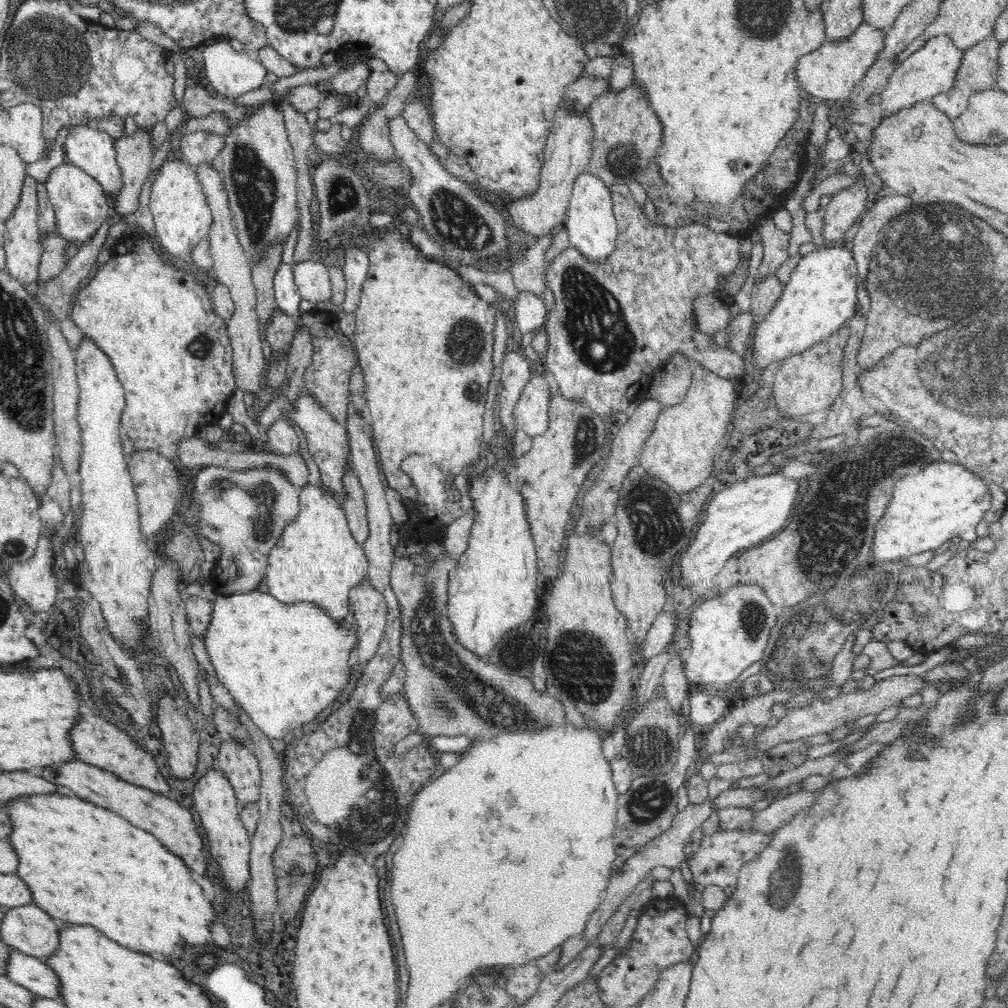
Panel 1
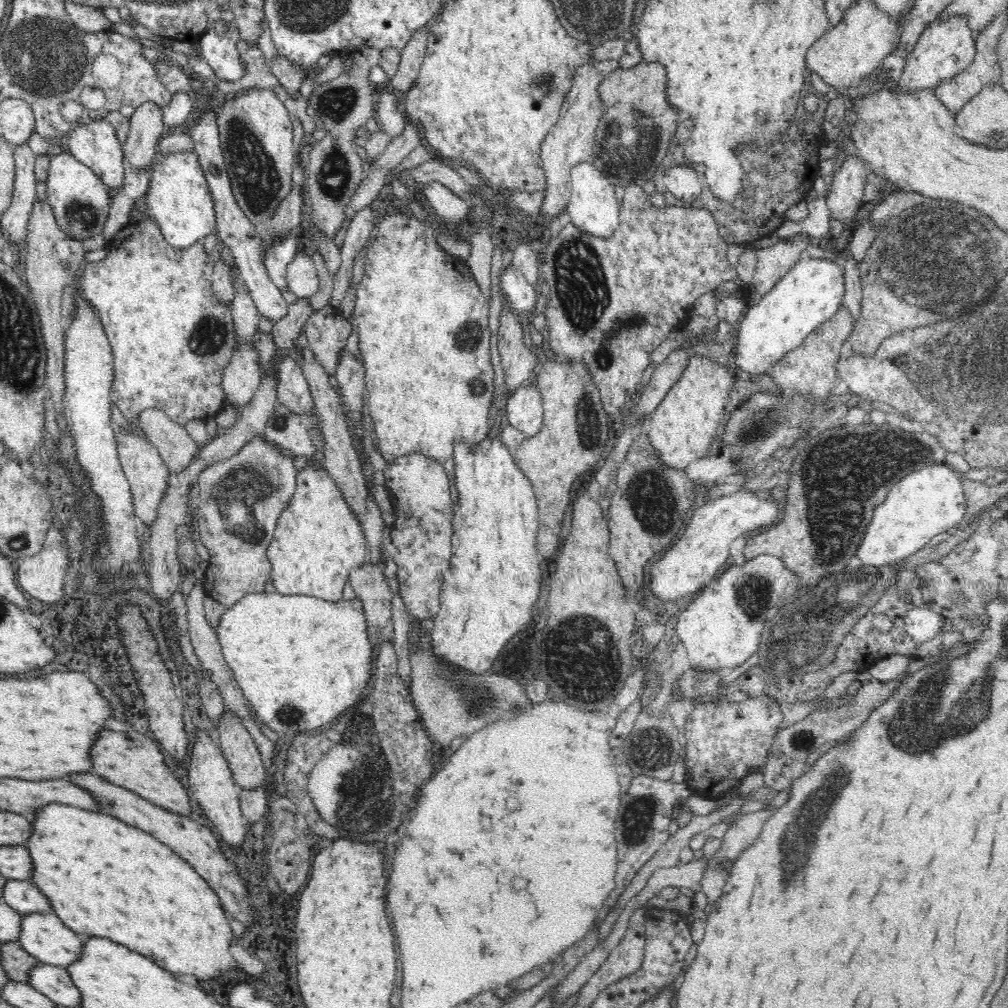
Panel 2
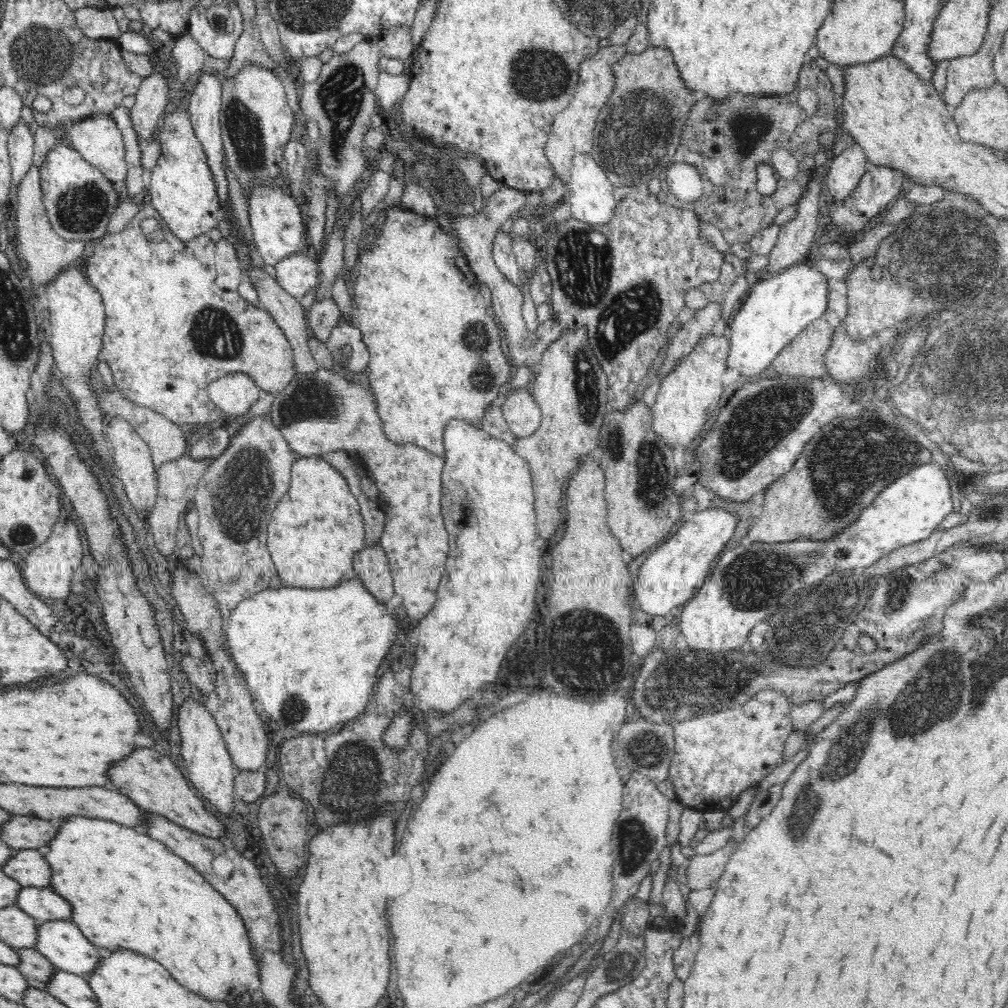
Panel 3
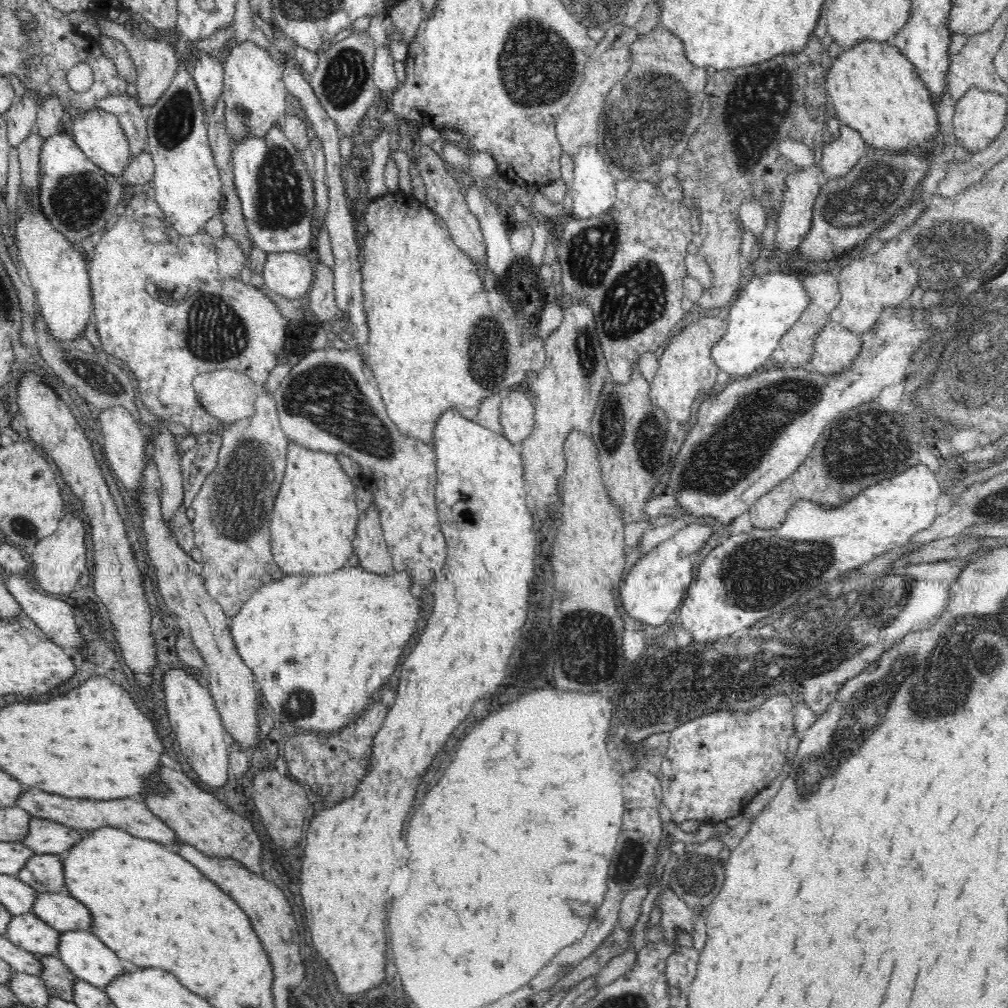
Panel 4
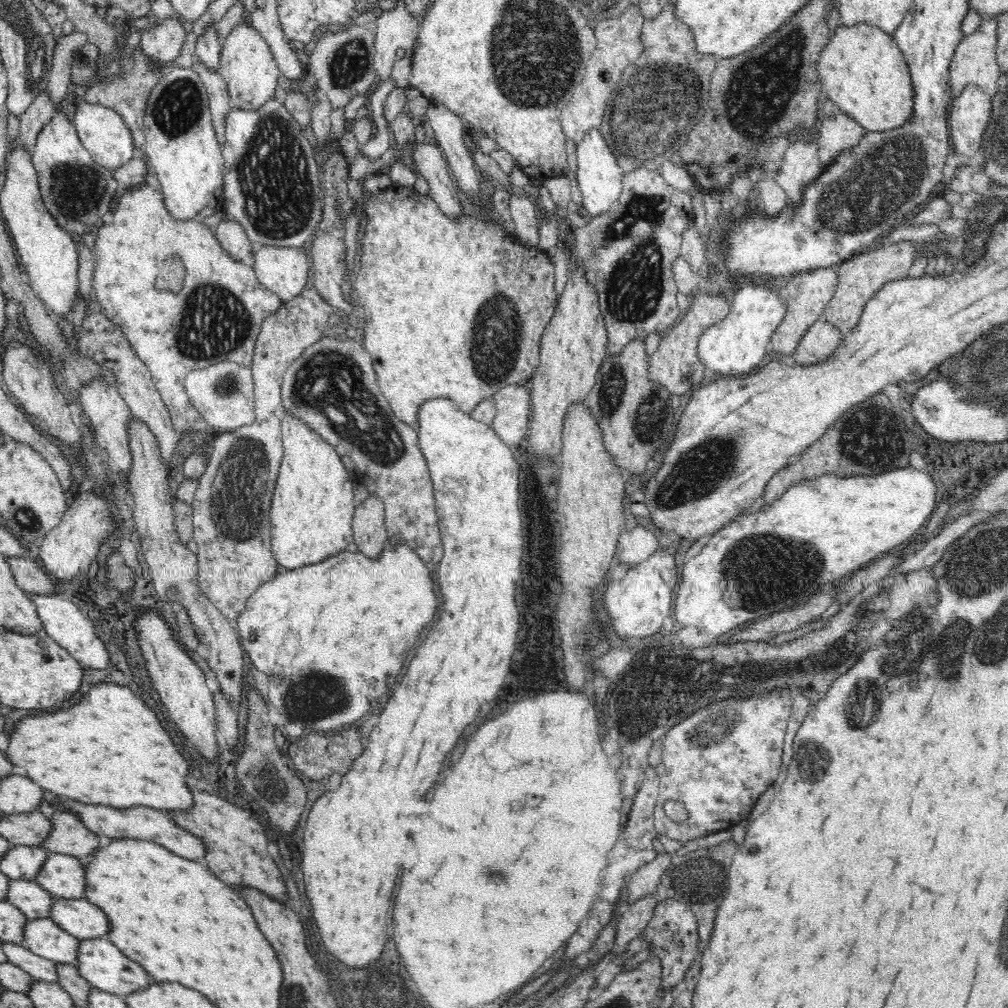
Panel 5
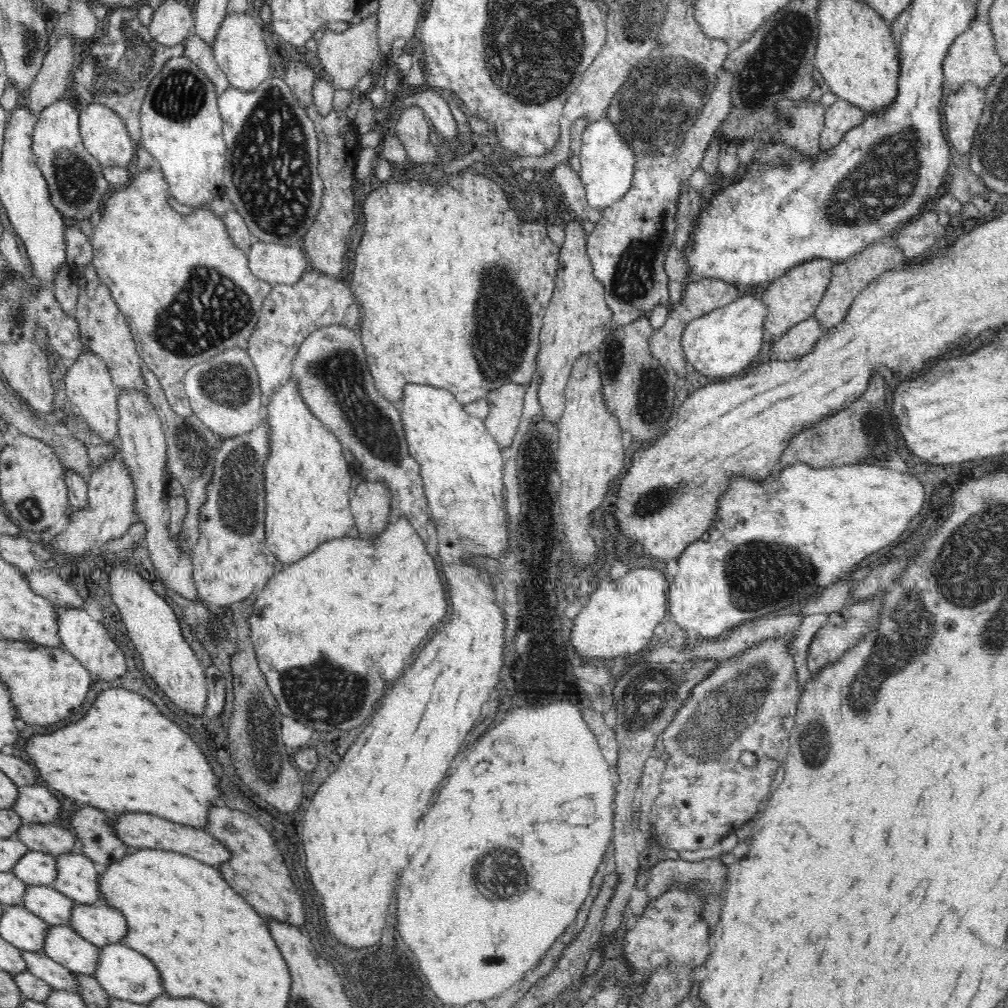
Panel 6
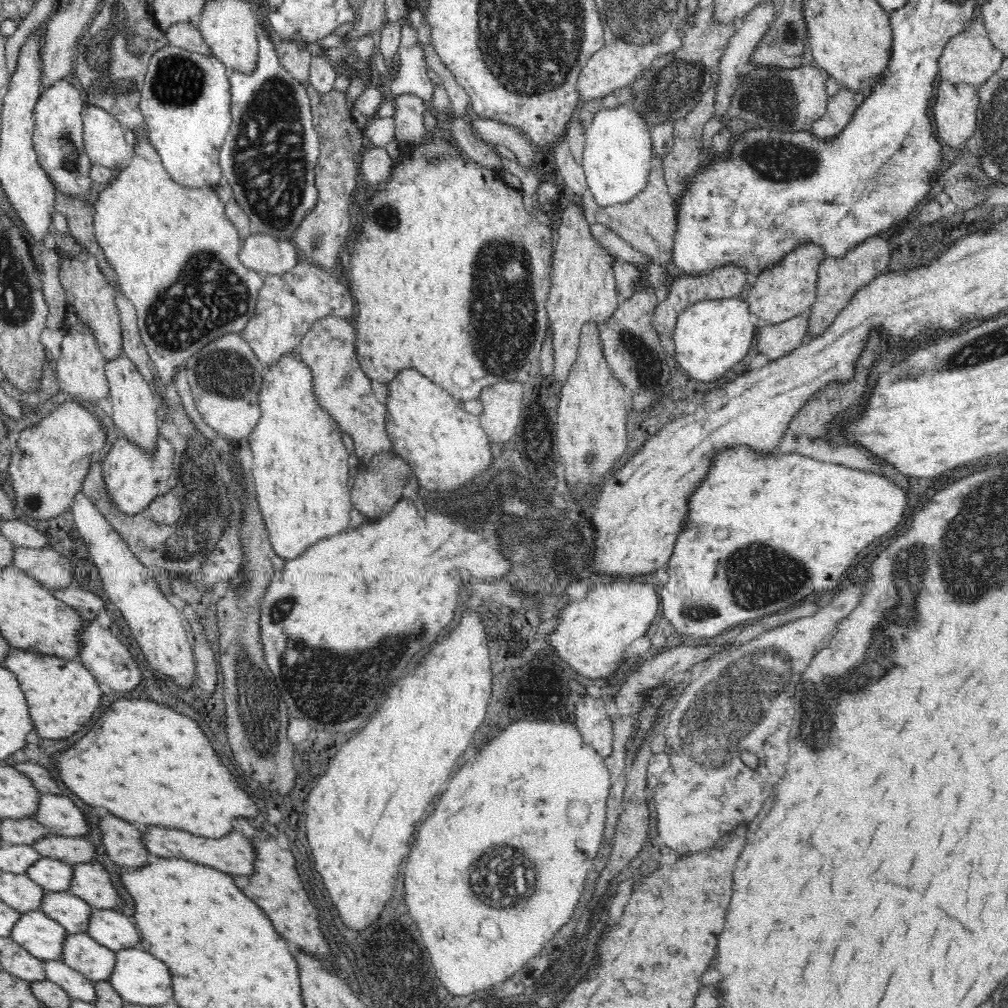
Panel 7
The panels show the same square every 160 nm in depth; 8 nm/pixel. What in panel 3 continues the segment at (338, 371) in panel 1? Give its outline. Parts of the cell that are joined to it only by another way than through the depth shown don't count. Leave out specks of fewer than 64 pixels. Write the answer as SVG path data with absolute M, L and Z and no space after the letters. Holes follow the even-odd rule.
M332 297L314 303L306 317L310 336L324 344L330 338L331 332L342 322L340 311Z

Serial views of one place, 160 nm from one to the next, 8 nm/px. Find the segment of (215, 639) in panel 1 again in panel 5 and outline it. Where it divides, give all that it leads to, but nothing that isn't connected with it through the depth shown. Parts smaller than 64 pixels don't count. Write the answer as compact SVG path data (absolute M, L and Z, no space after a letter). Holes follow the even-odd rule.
M402 543L395 549L384 549L379 559L370 559L360 551L342 551L304 568L282 568L274 580L263 582L252 593L235 629L254 667L267 676L273 708L289 722L326 732L352 725L368 710L373 711L372 700L384 699L388 680L400 676L408 652L436 610L438 596L432 575L424 561Z

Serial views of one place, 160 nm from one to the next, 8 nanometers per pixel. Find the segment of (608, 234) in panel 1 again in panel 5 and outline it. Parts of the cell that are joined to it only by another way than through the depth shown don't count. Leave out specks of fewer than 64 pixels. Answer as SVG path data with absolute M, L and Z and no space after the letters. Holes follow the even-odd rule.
M589 130L576 146L578 171L575 178L582 194L584 211L589 215L589 218L601 216L610 210L609 208L618 200L623 187L623 170L618 165L613 153L608 149L600 130Z

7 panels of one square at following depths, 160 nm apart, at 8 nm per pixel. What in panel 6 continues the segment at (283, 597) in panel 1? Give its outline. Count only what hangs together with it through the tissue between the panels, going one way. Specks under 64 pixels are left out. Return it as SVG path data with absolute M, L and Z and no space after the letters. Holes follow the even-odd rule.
M290 379L275 390L265 404L265 414L270 426L270 452L264 468L266 534L267 547L275 558L284 564L294 564L314 552L322 543L332 539L343 539L354 526L354 517L350 502L350 468L342 455L342 443L332 435L308 410L300 391L296 389L296 381Z

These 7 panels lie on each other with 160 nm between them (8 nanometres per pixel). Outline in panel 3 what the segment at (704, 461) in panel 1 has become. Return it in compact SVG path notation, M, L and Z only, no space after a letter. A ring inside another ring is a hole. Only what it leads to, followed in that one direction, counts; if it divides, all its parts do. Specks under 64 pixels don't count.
M718 328L706 338L700 339L687 358L682 359L676 368L662 379L655 404L651 408L652 431L660 436L670 450L674 450L676 446L688 448L708 422L710 412L718 404L724 388L722 375L728 368L728 353L728 335L722 328Z

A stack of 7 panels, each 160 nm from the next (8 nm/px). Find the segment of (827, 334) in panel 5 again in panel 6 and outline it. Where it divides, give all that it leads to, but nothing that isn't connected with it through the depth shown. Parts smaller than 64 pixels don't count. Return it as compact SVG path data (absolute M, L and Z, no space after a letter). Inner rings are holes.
M814 317L795 324L786 334L775 338L771 353L774 359L789 361L799 359L812 352L822 339L826 328Z

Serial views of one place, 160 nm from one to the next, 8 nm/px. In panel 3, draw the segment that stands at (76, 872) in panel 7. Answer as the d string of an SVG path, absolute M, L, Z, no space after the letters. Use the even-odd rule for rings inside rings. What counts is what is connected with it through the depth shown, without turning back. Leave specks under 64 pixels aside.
M37 849L14 850L10 860L1 867L4 874L24 887L48 887L50 866Z

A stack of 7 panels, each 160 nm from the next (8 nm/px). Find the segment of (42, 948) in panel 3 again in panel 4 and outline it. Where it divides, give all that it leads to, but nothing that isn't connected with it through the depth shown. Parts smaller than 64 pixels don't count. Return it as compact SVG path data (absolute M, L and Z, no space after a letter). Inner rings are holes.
M64 930L58 932L56 940L56 956L66 965L77 979L90 983L92 986L103 989L108 982L112 982L120 972L126 968L132 968L132 965L121 961L118 956L109 950L109 948L100 939L96 938L90 930Z

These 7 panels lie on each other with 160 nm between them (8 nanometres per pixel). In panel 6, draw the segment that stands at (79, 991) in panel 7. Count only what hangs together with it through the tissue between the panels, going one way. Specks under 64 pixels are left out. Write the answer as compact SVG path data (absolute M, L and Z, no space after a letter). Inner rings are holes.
M21 952L26 970L48 983L53 989L75 992L77 980L70 969L54 962L50 957L36 952Z

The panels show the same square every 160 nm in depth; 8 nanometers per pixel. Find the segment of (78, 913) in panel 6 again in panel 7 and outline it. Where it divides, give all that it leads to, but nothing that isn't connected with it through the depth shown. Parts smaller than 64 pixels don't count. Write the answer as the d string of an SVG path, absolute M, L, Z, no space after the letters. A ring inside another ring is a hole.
M93 908L88 916L86 934L114 952L137 947L140 943L132 918L112 908Z

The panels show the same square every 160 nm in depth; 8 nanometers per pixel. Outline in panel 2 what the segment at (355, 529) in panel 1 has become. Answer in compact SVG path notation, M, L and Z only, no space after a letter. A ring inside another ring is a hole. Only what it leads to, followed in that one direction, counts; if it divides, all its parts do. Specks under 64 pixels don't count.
M309 347L304 350L304 359L300 365L303 375L309 382L317 414L321 419L320 426L325 439L324 459L321 466L329 472L330 477L338 485L342 497L344 497L344 502L348 504L350 511L352 511L352 517L356 517L358 522L361 522L366 512L367 488L362 469L360 469L359 456L356 448L354 448L353 439L349 434L349 425L342 409L340 395L336 388L330 384L329 376L324 373L324 367L320 366L320 363L316 363L316 359L314 359Z

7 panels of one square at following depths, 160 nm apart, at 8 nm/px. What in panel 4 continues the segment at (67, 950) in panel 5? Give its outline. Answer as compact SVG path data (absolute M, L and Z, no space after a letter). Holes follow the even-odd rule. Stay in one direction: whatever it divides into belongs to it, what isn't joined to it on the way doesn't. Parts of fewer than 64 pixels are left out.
M33 911L12 915L3 936L36 956L57 954L58 931L40 920Z

